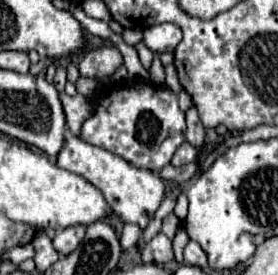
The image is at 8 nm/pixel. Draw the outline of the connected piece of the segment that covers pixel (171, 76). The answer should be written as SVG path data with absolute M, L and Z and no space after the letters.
M165 65L165 73L167 73L167 81L165 81L165 85L167 85L173 93L179 93L179 91L181 91L181 85L179 85L175 67L173 67L173 65Z

